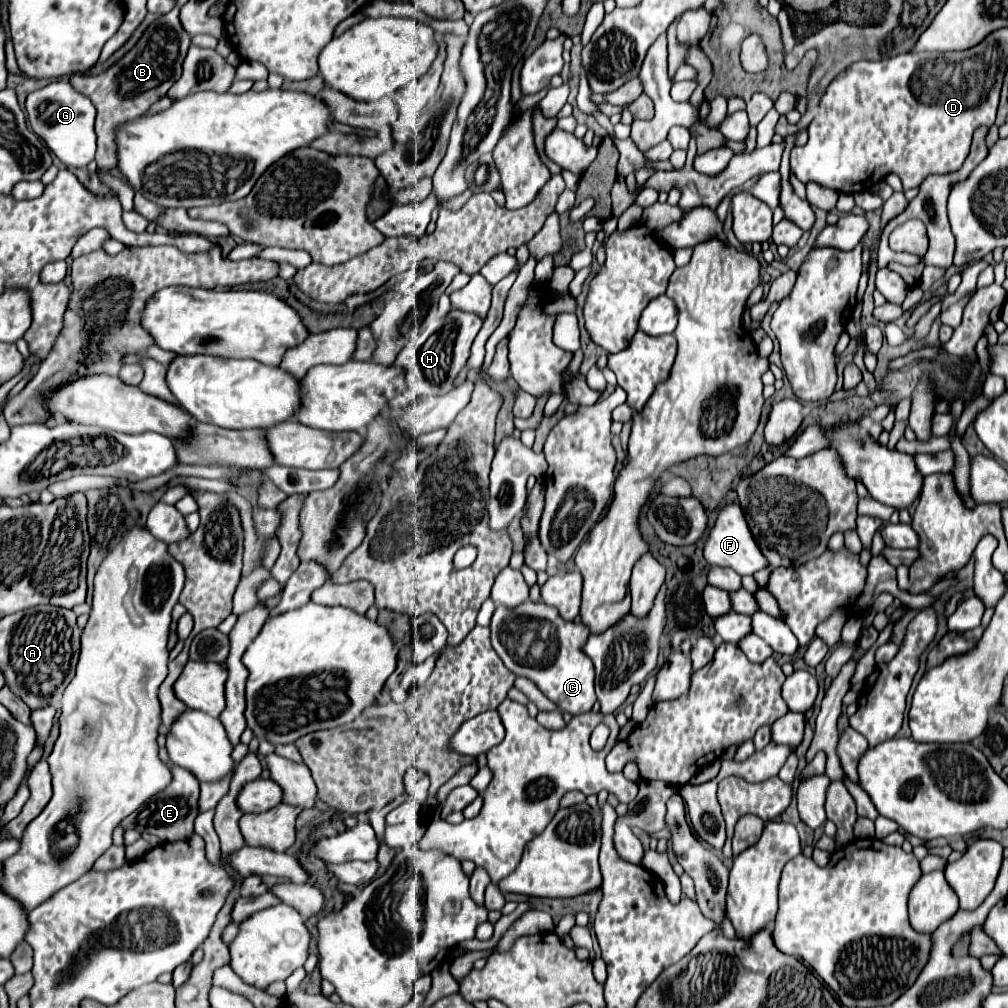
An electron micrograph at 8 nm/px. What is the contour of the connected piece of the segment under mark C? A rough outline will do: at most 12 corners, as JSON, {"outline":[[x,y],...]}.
{"outline":[[497,607],[491,643],[563,713],[595,699],[583,623]]}

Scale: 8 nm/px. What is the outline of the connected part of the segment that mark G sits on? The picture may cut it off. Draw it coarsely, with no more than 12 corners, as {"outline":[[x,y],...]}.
{"outline":[[67,79],[27,97],[33,131],[69,167],[95,159],[95,107]]}

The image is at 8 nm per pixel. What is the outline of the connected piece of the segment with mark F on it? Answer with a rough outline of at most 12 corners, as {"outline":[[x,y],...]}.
{"outline":[[737,503],[703,545],[709,565],[753,575],[767,563]]}

